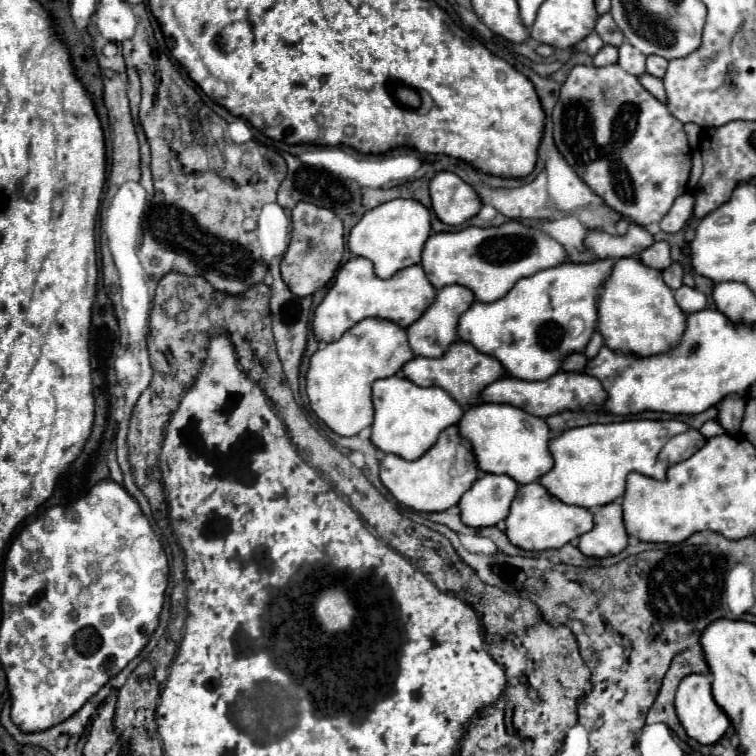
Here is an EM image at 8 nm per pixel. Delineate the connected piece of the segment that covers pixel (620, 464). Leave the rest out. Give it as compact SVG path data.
M621 421L607 425L585 425L563 431L549 443L549 453L555 461L553 469L539 477L539 483L557 495L561 503L579 505L585 509L601 507L617 501L625 493L625 477L631 471L653 479L665 479L665 471L695 455L705 437L683 421Z

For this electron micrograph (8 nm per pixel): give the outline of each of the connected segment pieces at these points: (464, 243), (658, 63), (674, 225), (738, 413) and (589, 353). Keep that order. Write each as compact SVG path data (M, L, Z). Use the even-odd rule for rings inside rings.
M507 221L503 227L467 227L453 233L435 233L425 241L421 253L421 267L435 289L459 283L471 289L475 299L483 303L501 299L517 279L561 265L563 261L565 251L555 239L519 221Z
M649 55L647 57L647 73L655 75L655 77L663 77L667 69L667 59L659 57L659 55Z
M683 193L675 199L671 211L661 219L659 227L667 233L677 233L679 229L683 229L683 225L689 221L691 215L693 215L693 195Z
M725 397L717 407L719 407L717 421L729 431L729 435L737 435L743 419L743 411L745 411L745 399Z
M595 331L595 333L591 335L591 339L589 339L589 343L587 343L587 349L583 351L585 357L587 357L587 359L593 359L593 357L597 355L597 351L601 349L601 345L603 345L603 337L601 337L599 331Z

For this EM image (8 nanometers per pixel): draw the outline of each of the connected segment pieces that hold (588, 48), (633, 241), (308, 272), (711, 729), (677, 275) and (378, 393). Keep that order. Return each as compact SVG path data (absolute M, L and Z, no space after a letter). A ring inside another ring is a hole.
M591 33L591 35L583 41L583 45L581 45L581 47L583 47L583 53L587 53L587 55L591 55L591 57L593 57L593 55L603 47L603 45L605 45L605 43L599 39L599 35Z
M631 223L629 231L621 237L609 235L605 231L589 231L587 239L585 239L587 249L591 249L601 259L605 259L605 257L621 259L621 257L639 255L651 243L653 243L651 231L647 231L645 227L641 227L637 223Z
M301 201L293 207L291 219L293 219L291 243L289 243L287 253L281 259L281 275L293 295L307 297L307 295L315 293L317 289L321 289L323 285L327 285L339 267L343 249L345 249L343 223L335 211L317 207L313 203L305 203L305 201Z
M687 675L679 683L675 711L687 735L701 745L715 745L731 725L713 699L709 675Z
M673 263L671 267L667 267L667 269L663 271L663 281L665 281L665 285L667 285L669 289L673 289L673 291L683 285L683 283L681 283L681 277L683 277L683 267L681 267L679 263Z
M391 375L373 383L375 419L371 425L371 443L383 453L393 453L403 459L419 459L435 441L437 435L457 425L463 417L461 405L441 387L417 387L403 375Z

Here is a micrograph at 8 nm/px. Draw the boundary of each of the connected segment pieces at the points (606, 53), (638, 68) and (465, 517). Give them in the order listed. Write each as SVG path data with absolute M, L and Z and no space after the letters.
M605 45L605 47L593 57L593 65L603 67L603 65L611 65L611 63L617 63L617 47Z
M623 43L623 45L619 47L619 65L621 65L627 73L639 77L639 75L645 73L645 55L641 55L641 51L637 51L633 45Z
M483 473L459 501L461 521L473 529L497 525L507 517L517 487L507 475Z

